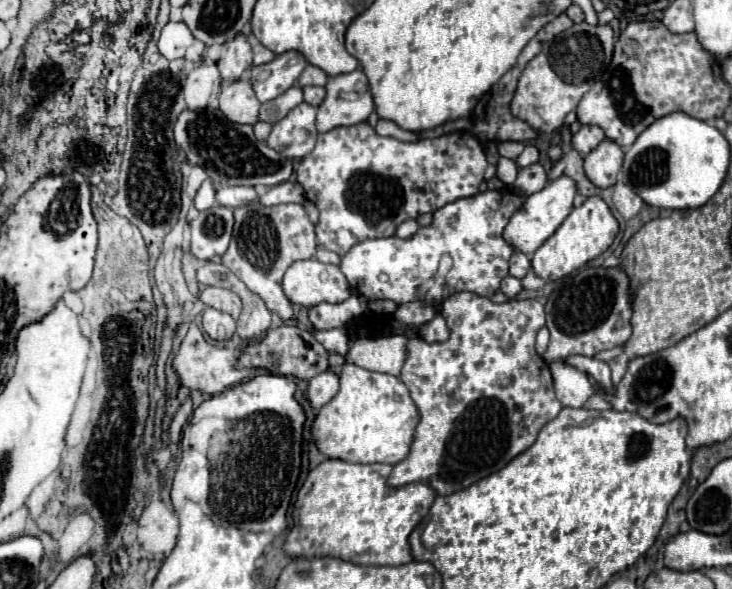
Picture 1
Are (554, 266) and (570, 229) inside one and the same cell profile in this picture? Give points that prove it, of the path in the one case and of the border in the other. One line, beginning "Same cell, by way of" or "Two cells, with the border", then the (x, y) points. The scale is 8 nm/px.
Same cell, by way of (561, 246)

